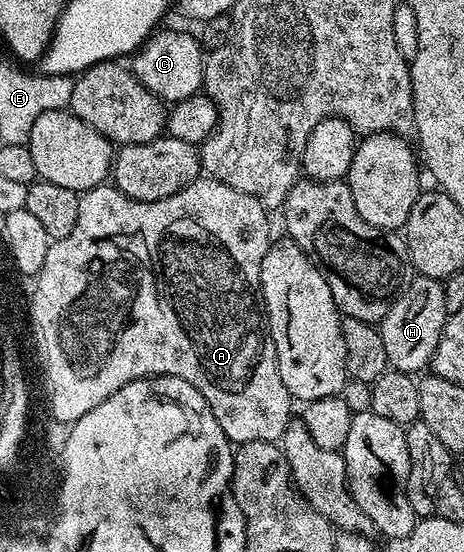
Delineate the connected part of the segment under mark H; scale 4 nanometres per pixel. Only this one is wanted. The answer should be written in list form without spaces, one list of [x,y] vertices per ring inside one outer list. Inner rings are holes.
[[[426,275],[411,278],[410,284],[398,294],[380,324],[384,353],[388,353],[390,367],[407,373],[425,372],[436,353],[436,345],[440,345],[447,318],[442,283]]]

